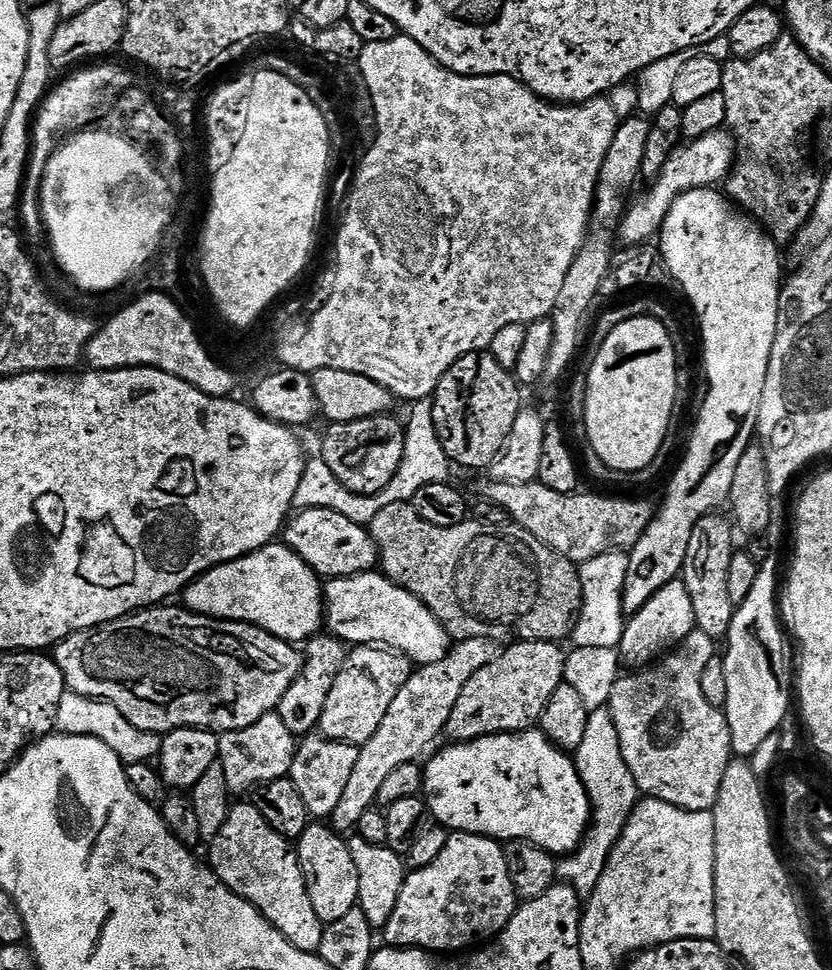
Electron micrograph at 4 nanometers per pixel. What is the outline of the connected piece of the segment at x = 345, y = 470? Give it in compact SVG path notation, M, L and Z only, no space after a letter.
M395 415L371 416L358 418L358 422L329 423L324 432L324 441L320 444L319 459L330 466L334 478L346 486L354 494L373 496L386 486L398 474L398 466L402 466L402 458L406 450L404 437L405 425L395 420Z

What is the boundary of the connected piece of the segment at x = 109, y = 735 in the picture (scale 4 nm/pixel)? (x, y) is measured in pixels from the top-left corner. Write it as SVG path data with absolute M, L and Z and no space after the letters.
M65 691L62 702L58 702L55 731L65 736L98 738L98 742L106 742L106 746L110 746L110 750L114 750L125 765L152 762L160 755L161 733L138 730L138 726L130 723L113 704L80 696L77 692Z

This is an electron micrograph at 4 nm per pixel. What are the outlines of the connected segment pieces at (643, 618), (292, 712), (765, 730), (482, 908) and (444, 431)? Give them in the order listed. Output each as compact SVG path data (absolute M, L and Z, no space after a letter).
M680 578L662 586L637 612L627 617L624 633L618 647L619 657L625 665L648 666L657 658L676 647L694 630L690 595Z
M317 634L303 645L300 673L290 690L282 694L282 702L275 711L293 736L303 738L319 729L322 710L326 710L326 698L330 698L330 689L334 687L334 678L338 678L338 670L342 670L345 655L344 641L337 640L331 634Z
M769 558L760 564L758 578L754 578L754 586L750 594L741 604L735 605L735 612L726 635L728 649L723 649L722 659L726 670L726 702L722 709L728 729L733 753L740 758L750 758L766 742L766 738L776 736L781 731L783 721L788 716L788 692L784 689L784 680L780 671L784 668L784 640L786 632L782 627L778 611L778 580L776 584L775 559Z
M469 832L449 837L429 864L405 875L398 906L382 929L387 947L460 954L499 936L516 913L518 897L514 882L510 882L510 870L506 870L504 844Z
M491 351L471 352L454 362L450 370L438 382L432 401L432 417L438 430L438 438L442 442L442 450L446 450L449 461L453 465L461 464L464 468L487 469L498 458L498 450L510 438L510 430L514 427L514 418L518 418L522 407L520 401L521 385L509 369L498 366Z

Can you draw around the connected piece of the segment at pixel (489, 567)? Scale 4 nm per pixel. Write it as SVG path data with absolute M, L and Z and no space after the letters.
M405 502L403 504L382 506L382 510L378 510L378 514L374 514L370 531L376 543L376 549L380 552L378 564L382 569L383 575L387 576L389 580L393 580L398 587L406 588L409 592L413 592L434 613L438 618L438 622L442 622L442 626L448 631L448 635L452 637L453 641L459 642L482 638L493 642L499 642L499 640L504 640L503 642L519 642L521 640L560 642L563 641L563 636L565 639L573 629L573 623L577 618L577 613L582 603L582 582L580 581L577 565L566 559L562 554L547 548L538 538L534 538L534 534L530 534L526 529L517 526L515 523L485 524L479 518L469 518L458 526L443 528L426 522L416 513L416 507L411 502Z

